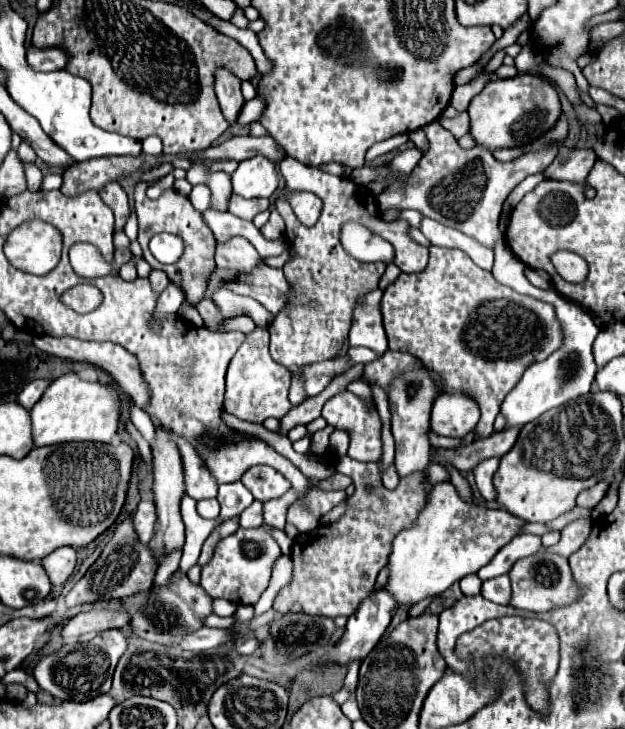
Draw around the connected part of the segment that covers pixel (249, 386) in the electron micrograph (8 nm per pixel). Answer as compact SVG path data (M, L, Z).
M255 327L245 335L245 341L237 349L235 357L227 369L227 391L223 409L243 421L263 423L267 417L281 419L293 405L287 401L291 385L291 373L279 363L273 361L269 353L269 331L265 327Z

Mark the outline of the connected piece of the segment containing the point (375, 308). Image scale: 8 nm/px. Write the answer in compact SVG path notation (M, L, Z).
M375 289L357 305L355 321L349 333L349 347L369 347L377 353L387 351L387 335L379 313L381 297L383 289Z

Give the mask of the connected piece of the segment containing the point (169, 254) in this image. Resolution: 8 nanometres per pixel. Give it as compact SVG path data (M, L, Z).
M159 233L151 239L149 249L161 263L175 263L183 255L183 239L169 233Z

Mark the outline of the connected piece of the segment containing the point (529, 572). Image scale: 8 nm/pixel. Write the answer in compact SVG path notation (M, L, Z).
M539 549L537 553L519 559L509 571L509 577L513 585L513 595L509 605L515 609L539 613L539 611L553 609L555 605L567 605L567 601L573 601L575 597L579 597L579 589L573 583L573 575L567 559L547 549Z

